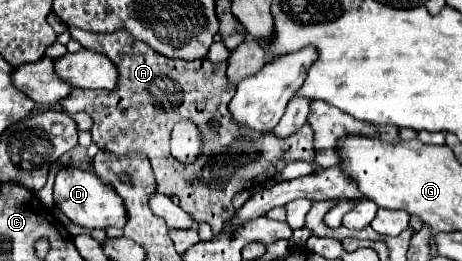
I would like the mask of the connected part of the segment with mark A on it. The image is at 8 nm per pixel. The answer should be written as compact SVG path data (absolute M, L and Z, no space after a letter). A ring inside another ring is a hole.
M71 28L69 32L71 32L71 38L77 40L83 48L101 52L109 60L115 62L115 66L119 70L119 84L117 84L117 90L113 90L113 92L77 88L77 90L73 90L73 94L69 98L65 98L61 102L63 110L67 114L87 112L93 118L91 134L93 134L93 142L101 150L113 152L113 154L125 154L131 150L145 152L147 158L151 160L151 166L153 166L153 172L157 178L157 190L165 196L179 198L181 208L185 212L189 212L197 222L209 224L215 236L223 232L223 228L229 224L229 220L235 214L235 208L231 204L231 198L235 194L271 180L291 160L313 160L313 130L309 128L309 124L305 124L299 132L295 132L287 140L277 138L273 132L261 134L261 132L253 132L251 128L241 128L239 124L233 124L233 118L229 116L227 106L229 106L229 100L233 98L235 84L229 84L229 80L225 76L227 62L209 62L205 58L191 60L191 62L171 60L171 58L165 58L165 56L153 52L153 48L149 48L149 44L141 44L139 40L133 40L133 36L129 36L125 30L117 30L111 34L93 34L93 32ZM183 118L193 120L199 126L201 136L203 136L203 148L205 148L203 156L199 156L197 162L193 162L193 164L181 164L169 154L171 130L173 130L175 122L179 122Z

